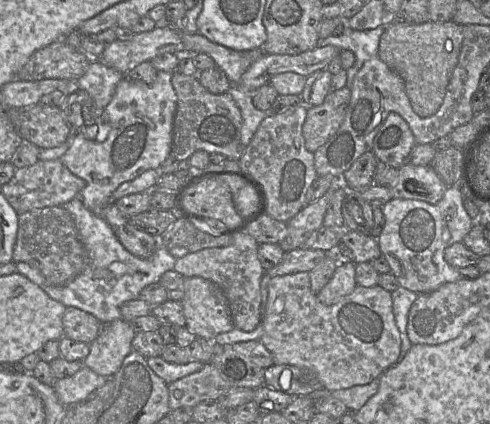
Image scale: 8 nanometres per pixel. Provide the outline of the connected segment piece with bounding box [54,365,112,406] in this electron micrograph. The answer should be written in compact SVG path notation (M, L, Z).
M84 365L74 375L57 379L54 390L62 405L74 406L86 400L94 391L102 387L108 379L112 379L112 377L99 375Z

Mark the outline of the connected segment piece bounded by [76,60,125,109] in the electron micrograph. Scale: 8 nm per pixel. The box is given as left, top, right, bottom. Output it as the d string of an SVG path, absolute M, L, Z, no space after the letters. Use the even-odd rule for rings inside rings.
M92 60L87 71L76 80L76 88L88 92L97 106L105 109L114 95L117 84L124 77L124 74L101 61Z

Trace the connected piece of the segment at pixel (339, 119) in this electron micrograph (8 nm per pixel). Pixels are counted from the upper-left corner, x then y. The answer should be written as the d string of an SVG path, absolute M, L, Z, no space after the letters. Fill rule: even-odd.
M344 86L331 91L321 105L307 107L302 135L309 152L314 154L337 132L346 116L349 101L350 89Z

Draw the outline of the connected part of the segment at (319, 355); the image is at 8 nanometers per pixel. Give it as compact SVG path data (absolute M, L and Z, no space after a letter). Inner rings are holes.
M309 272L275 276L268 284L268 300L260 339L271 352L274 364L306 367L318 375L324 388L335 391L372 382L395 365L401 349L400 331L397 327L391 292L379 285L357 285L352 293L334 305L324 305L310 287Z

